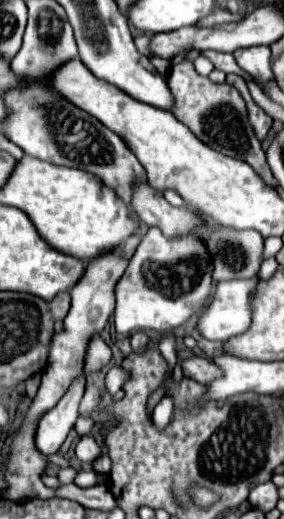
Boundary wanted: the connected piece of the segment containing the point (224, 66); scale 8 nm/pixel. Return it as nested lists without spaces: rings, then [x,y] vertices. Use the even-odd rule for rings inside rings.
[[[204,51],[204,55],[212,61],[212,65],[224,73],[236,73],[240,75],[244,81],[254,81],[252,75],[248,75],[244,69],[238,67],[238,63],[234,61],[232,53],[222,53],[222,51]]]

